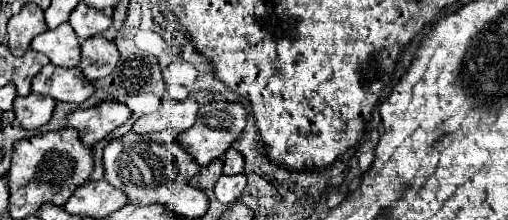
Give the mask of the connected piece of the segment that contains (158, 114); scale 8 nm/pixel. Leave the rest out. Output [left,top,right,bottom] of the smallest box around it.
[133,99,199,133]

